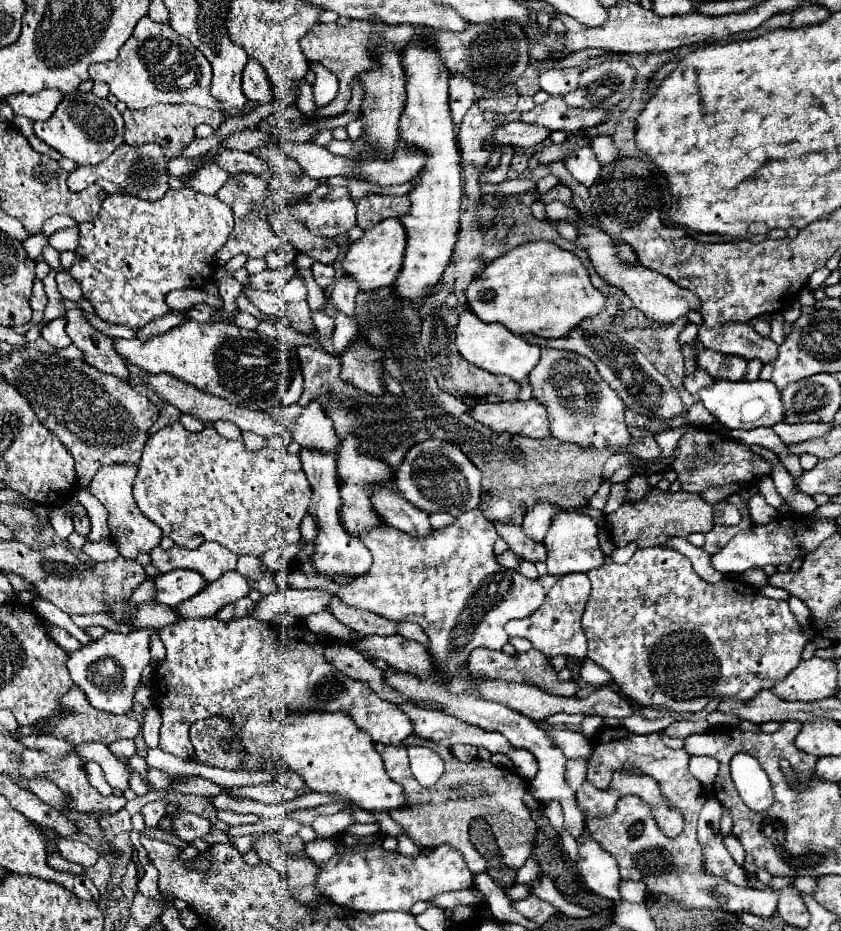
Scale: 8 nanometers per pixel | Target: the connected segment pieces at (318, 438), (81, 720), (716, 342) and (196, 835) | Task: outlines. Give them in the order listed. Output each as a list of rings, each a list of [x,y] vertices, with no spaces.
[[[319,399],[311,401],[305,407],[293,403],[289,407],[273,409],[271,417],[283,423],[285,429],[291,433],[293,441],[297,441],[301,447],[313,447],[327,453],[333,453],[337,449],[333,421],[319,403]]]
[[[75,683],[71,685],[71,691],[67,691],[67,695],[63,695],[63,699],[59,701],[59,713],[55,715],[55,719],[45,719],[43,723],[37,723],[37,729],[39,733],[65,739],[67,743],[73,743],[73,745],[83,745],[89,741],[109,745],[117,739],[135,739],[139,735],[139,723],[133,717],[97,711],[95,707],[91,707],[91,703],[87,701],[87,695],[83,695],[83,691]]]
[[[733,321],[733,323],[723,323],[723,325],[715,325],[715,327],[707,327],[705,323],[699,327],[699,341],[713,351],[719,353],[727,353],[727,355],[739,355],[747,361],[751,359],[761,359],[761,363],[773,363],[777,359],[777,345],[775,341],[771,341],[769,337],[761,337],[759,333],[755,333],[755,329],[749,323],[741,323],[741,321]]]
[[[177,811],[177,815],[171,817],[171,825],[175,827],[175,833],[187,843],[201,839],[205,833],[209,833],[209,827],[211,827],[207,819],[193,815],[189,811]]]

